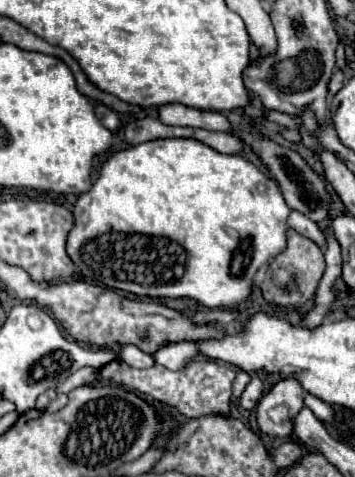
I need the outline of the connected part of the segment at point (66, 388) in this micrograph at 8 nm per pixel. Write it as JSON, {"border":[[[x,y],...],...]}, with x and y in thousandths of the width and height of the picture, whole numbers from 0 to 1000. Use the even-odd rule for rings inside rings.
{"border":[[[234,769],[234,774],[211,778],[183,803],[172,803],[172,807],[161,811],[161,820],[166,820],[166,824],[194,824],[194,820],[206,820],[211,811],[268,803],[273,790],[279,790],[279,778],[273,778],[268,769]]]}

